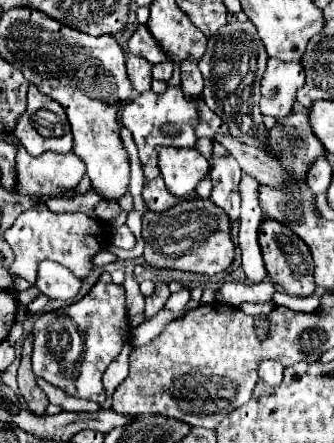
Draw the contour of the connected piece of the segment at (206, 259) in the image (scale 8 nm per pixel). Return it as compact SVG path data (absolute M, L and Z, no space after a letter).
M182 199L164 213L146 211L142 215L142 237L146 241L144 259L156 269L170 267L218 275L232 265L236 255L236 245L230 231L230 217L210 199Z

